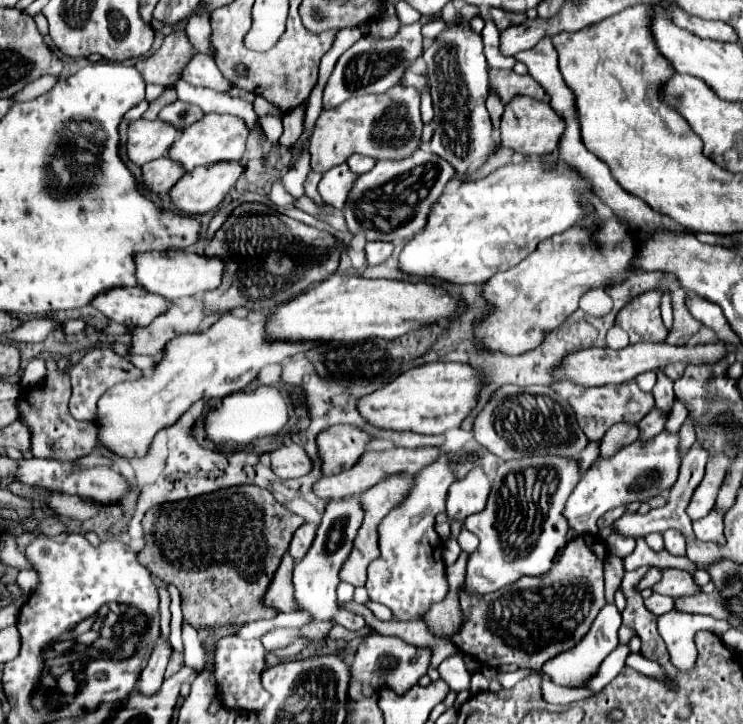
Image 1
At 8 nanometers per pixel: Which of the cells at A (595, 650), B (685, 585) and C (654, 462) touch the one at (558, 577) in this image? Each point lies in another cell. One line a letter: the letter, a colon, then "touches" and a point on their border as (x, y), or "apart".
A: touches (578, 641)
B: apart
C: touches (588, 534)

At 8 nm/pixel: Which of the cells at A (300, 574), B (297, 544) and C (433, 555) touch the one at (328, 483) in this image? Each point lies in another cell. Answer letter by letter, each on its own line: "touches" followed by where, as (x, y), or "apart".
A: touches (345, 497)
B: apart
C: touches (428, 464)

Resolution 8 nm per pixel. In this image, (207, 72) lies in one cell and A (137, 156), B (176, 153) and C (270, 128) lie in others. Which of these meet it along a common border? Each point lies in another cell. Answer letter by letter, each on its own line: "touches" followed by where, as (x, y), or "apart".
A: apart
B: apart
C: apart

